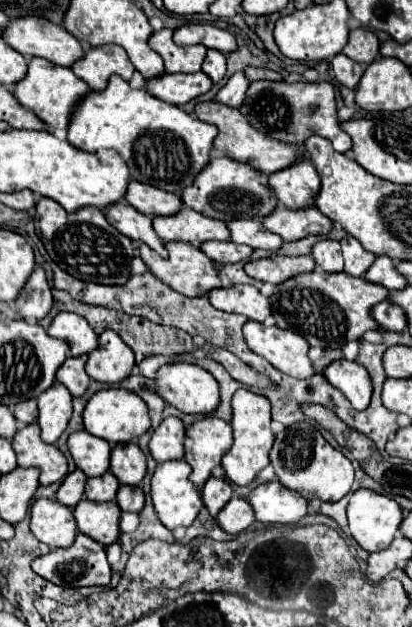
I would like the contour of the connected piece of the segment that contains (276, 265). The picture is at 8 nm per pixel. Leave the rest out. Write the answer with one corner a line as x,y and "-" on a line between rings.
269,255
263,259
253,259
245,263
245,273
253,279
269,281
273,285
315,269
315,261
311,255
297,255
297,257
283,257
283,255

